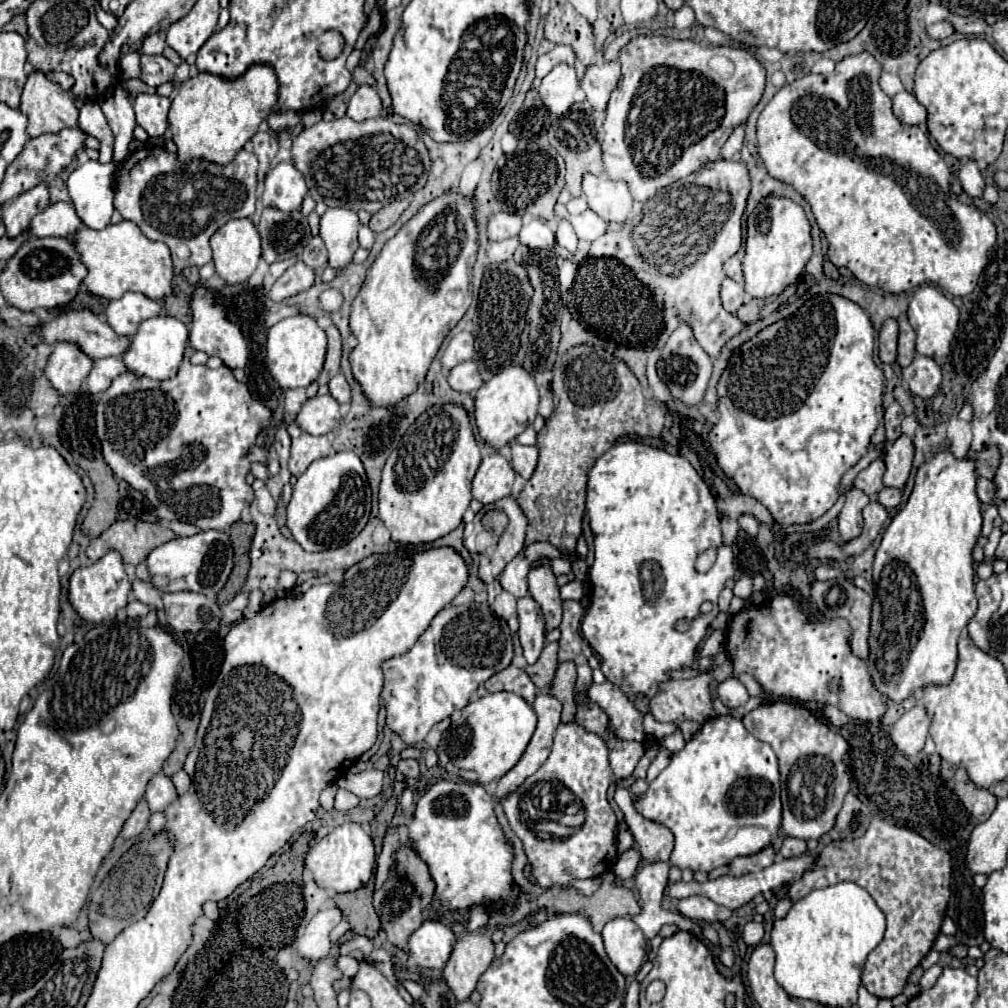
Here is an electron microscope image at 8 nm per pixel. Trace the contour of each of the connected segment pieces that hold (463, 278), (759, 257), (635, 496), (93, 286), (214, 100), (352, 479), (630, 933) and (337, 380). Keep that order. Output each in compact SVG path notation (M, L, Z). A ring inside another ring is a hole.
M449 190L425 204L385 242L353 300L349 320L351 332L359 340L349 356L351 370L371 404L395 404L425 380L441 342L471 304L471 270L477 258L477 240L475 198ZM421 256L431 258L431 262L439 260L439 270L425 268ZM431 272L439 274L437 282L429 280Z
M765 198L749 216L747 220L747 244L745 244L745 258L743 258L743 274L745 274L745 290L753 298L769 298L781 294L787 286L795 284L811 258L813 242L811 242L811 226L805 218L805 212L799 204L789 198Z
M615 442L605 454L601 454L601 458L597 458L597 462L591 466L589 470L589 476L587 476L587 504L585 504L585 512L589 516L589 522L591 522L591 532L593 532L593 550L595 550L595 562L589 570L589 578L591 578L591 586L593 586L593 594L591 594L591 606L581 622L581 630L583 630L583 636L585 640L591 644L591 648L597 652L597 656L603 660L601 662L601 672L605 674L605 678L609 682L615 682L617 686L623 688L623 692L627 694L629 700L635 700L635 698L641 698L641 696L647 696L647 698L653 698L661 686L661 682L667 682L671 680L669 678L669 672L673 670L687 670L691 668L693 660L695 660L695 654L699 650L699 644L705 640L707 636L707 628L709 624L715 620L715 616L719 614L719 608L717 608L717 598L721 594L721 590L725 588L725 584L735 576L735 568L733 568L733 550L731 546L725 546L723 542L723 534L721 534L721 526L719 526L719 514L717 514L717 508L715 508L715 498L713 494L709 492L707 484L701 480L701 476L697 474L697 470L689 464L687 458L683 456L673 456L665 450L659 450L659 448L653 448L653 446L647 446L647 444L639 444L639 442ZM709 548L717 548L717 560L713 564L713 568L705 574L699 574L695 570L695 562L697 562L697 556ZM709 600L713 604L713 610L709 614L701 614L699 606ZM679 620L687 620L689 622L689 630L685 632L679 632L675 628L675 624Z
M123 220L121 224L111 224L105 230L81 228L75 234L73 242L89 270L83 280L83 286L87 286L89 292L107 300L115 300L121 298L121 294L125 294L127 290L133 290L157 302L163 302L165 298L169 298L169 294L173 294L175 274L169 248L163 242L147 240L135 222Z
M251 64L245 74L237 78L223 78L217 74L201 72L189 78L175 92L169 110L169 128L177 144L179 162L207 160L219 166L229 164L247 140L257 132L259 124L267 120L277 104L279 82L269 64Z
M337 452L333 456L315 460L293 486L291 502L287 504L287 528L291 530L293 538L303 546L307 552L323 552L323 550L335 550L345 544L349 544L355 536L361 534L369 520L371 512L371 490L369 482L363 470L361 460L353 452Z
M613 918L603 932L605 952L623 976L635 976L647 956L647 944L641 928L631 918Z
M339 372L339 374L329 382L329 394L331 394L339 404L351 402L351 386L347 384L343 372Z

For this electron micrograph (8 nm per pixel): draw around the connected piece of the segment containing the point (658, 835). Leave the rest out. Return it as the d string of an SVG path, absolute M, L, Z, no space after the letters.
M617 786L615 790L615 802L625 814L625 820L635 836L635 844L639 848L641 860L651 864L651 862L669 862L669 854L673 850L673 836L667 828L661 824L655 824L641 814L635 812L633 802L631 802L631 792L625 786Z

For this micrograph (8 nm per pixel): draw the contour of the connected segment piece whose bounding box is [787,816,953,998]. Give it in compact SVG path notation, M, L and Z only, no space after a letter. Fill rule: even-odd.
M873 816L865 836L851 842L841 840L827 844L819 854L815 870L793 882L787 896L791 902L797 902L805 898L805 894L837 882L857 882L857 886L869 890L887 918L887 930L883 942L867 958L863 986L877 998L895 998L901 994L909 974L921 964L941 932L939 928L951 896L951 872L953 858L947 850L933 846L917 832L887 824L879 816ZM883 868L891 868L897 874L897 880L883 880Z

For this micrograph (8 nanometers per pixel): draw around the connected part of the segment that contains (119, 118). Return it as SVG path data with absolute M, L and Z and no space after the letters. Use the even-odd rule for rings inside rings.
M117 86L101 102L101 108L103 108L103 114L115 136L113 164L119 166L125 160L125 156L129 154L129 144L133 142L133 130L137 126L135 114L133 114L133 104L131 104L131 98L127 96L127 92L121 86Z

